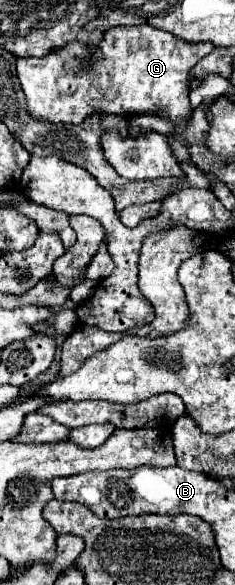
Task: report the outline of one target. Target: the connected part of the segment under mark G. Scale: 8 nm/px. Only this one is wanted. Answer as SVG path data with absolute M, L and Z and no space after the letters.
M150 25L114 27L104 33L96 49L84 43L70 43L70 47L54 51L54 55L18 59L16 69L26 95L28 115L34 121L80 125L94 113L122 117L144 113L158 115L174 123L166 139L176 161L190 163L190 145L182 135L192 113L188 77L190 69L212 49L210 43L184 43Z

